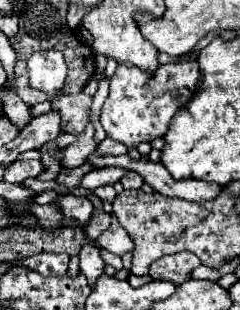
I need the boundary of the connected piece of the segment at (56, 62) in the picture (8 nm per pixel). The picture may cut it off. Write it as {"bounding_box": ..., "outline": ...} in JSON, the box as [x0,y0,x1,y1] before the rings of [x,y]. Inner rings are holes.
{"bounding_box":[27,51,67,95],"outline":[[[39,51],[27,59],[31,87],[47,93],[61,95],[61,87],[67,75],[67,65],[59,51]]]}

